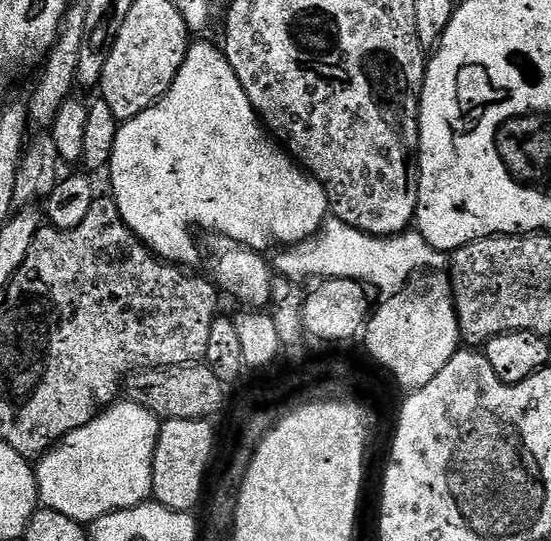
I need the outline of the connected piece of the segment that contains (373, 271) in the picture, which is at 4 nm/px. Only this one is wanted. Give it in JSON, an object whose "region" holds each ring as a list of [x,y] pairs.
{"region":[[[327,220],[316,237],[283,249],[279,254],[282,255],[278,259],[273,259],[273,269],[291,282],[306,284],[309,278],[347,278],[362,283],[371,291],[379,290],[382,296],[402,290],[411,278],[423,272],[442,272],[448,266],[447,255],[432,248],[432,244],[417,232],[395,234],[392,238],[373,238],[337,220]]]}

